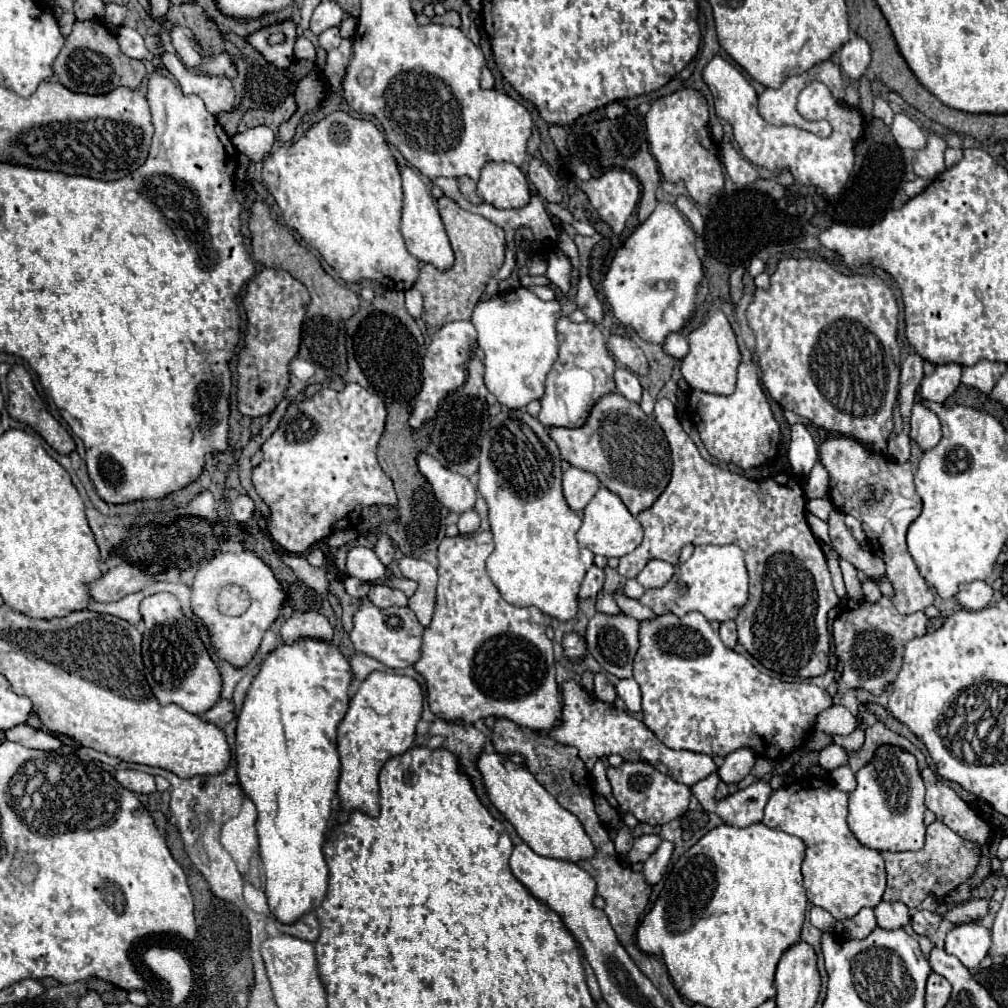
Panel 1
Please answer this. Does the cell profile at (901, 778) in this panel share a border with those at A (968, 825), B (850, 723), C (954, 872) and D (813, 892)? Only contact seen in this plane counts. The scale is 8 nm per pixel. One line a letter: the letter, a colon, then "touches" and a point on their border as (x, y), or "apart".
A: touches (924, 790)
B: apart
C: touches (910, 850)
D: touches (853, 833)

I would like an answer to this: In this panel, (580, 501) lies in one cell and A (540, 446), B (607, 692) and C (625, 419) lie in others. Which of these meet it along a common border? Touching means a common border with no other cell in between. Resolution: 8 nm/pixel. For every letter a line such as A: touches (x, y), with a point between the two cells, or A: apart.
A: touches (565, 497)
B: apart
C: touches (589, 472)

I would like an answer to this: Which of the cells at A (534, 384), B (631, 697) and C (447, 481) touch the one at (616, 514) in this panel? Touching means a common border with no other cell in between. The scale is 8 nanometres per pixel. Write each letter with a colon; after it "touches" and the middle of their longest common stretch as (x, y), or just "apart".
A: apart
B: apart
C: apart

